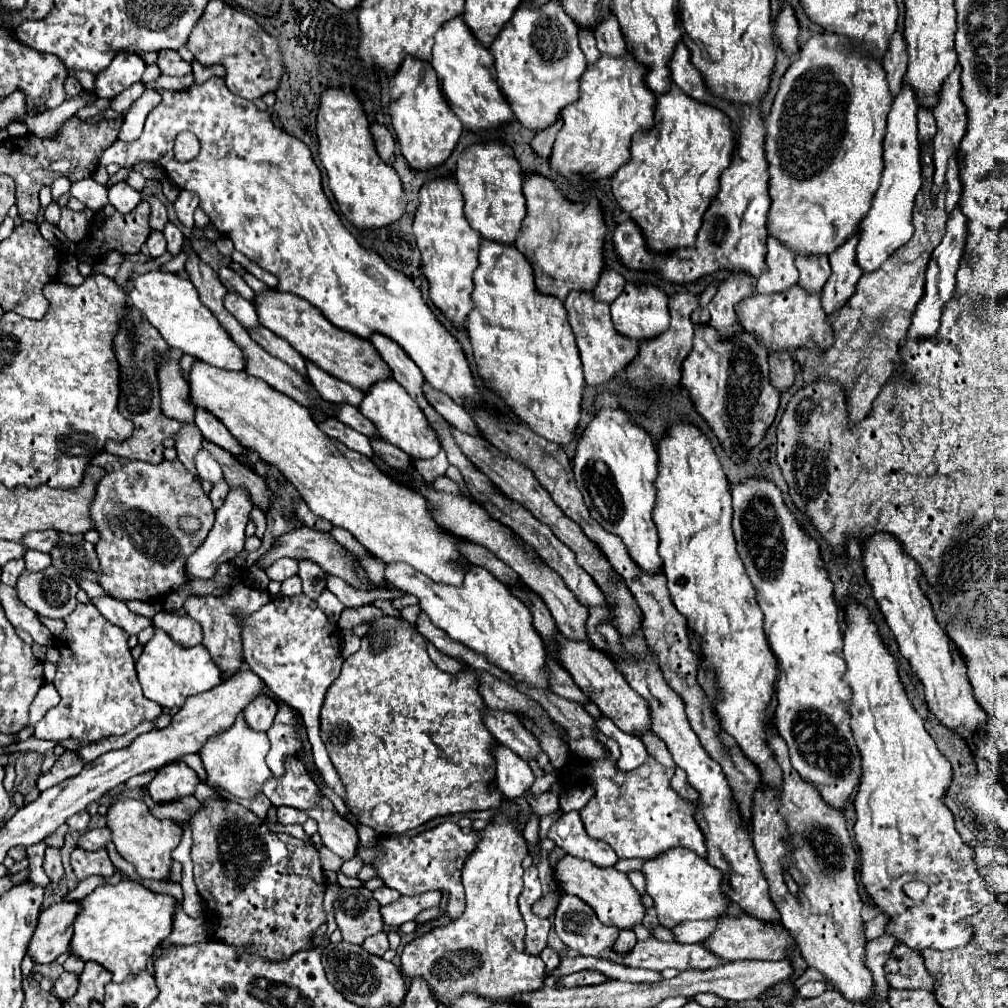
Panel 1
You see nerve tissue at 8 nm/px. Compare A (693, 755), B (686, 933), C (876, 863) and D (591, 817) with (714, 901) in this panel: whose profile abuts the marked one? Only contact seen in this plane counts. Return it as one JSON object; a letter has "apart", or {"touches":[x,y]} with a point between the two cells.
{"A":{"touches":[722,875]},"B":{"touches":[694,920]},"C":"apart","D":{"touches":[676,848]}}

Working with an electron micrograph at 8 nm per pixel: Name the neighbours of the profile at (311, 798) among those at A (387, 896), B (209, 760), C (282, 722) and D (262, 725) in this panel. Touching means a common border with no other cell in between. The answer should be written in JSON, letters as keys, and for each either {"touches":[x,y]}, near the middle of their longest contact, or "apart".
{"A":"apart","B":{"touches":[265,784]},"C":{"touches":[285,768]},"D":"apart"}

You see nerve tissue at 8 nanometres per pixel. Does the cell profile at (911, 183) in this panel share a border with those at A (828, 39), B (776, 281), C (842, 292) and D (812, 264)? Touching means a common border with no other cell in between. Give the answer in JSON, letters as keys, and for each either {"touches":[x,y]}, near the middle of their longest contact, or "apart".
{"A":{"touches":[883,162]},"B":"apart","C":{"touches":[856,252]},"D":"apart"}

